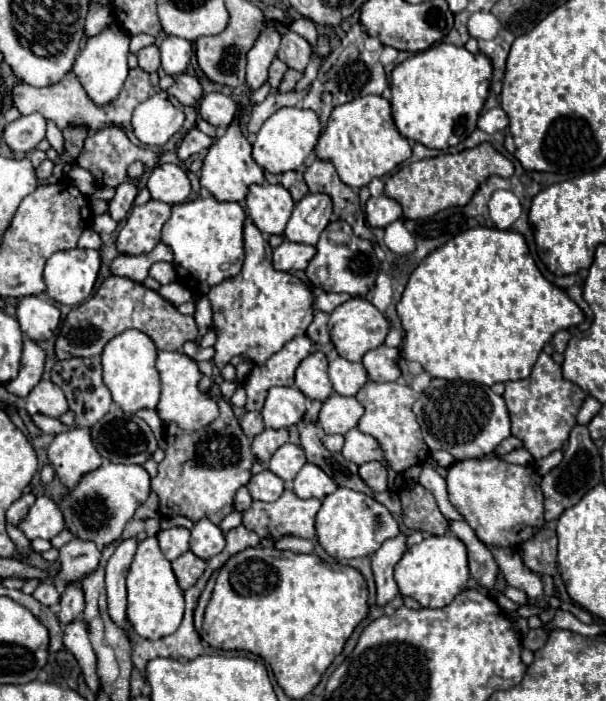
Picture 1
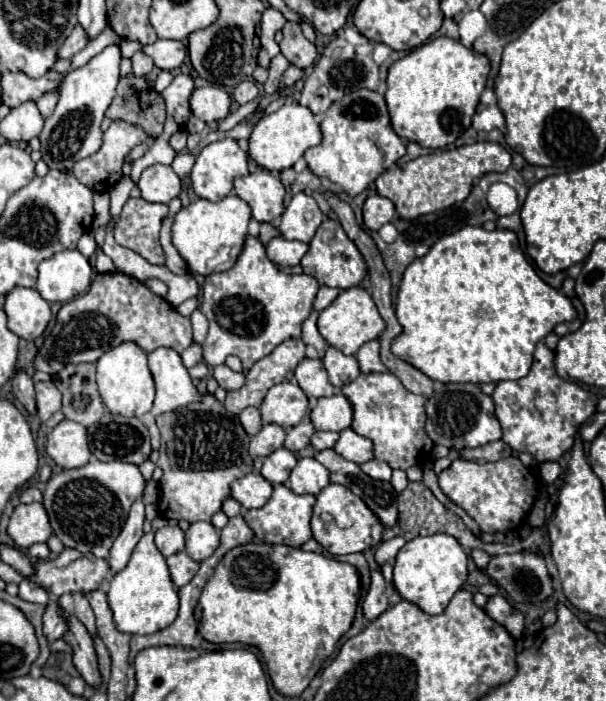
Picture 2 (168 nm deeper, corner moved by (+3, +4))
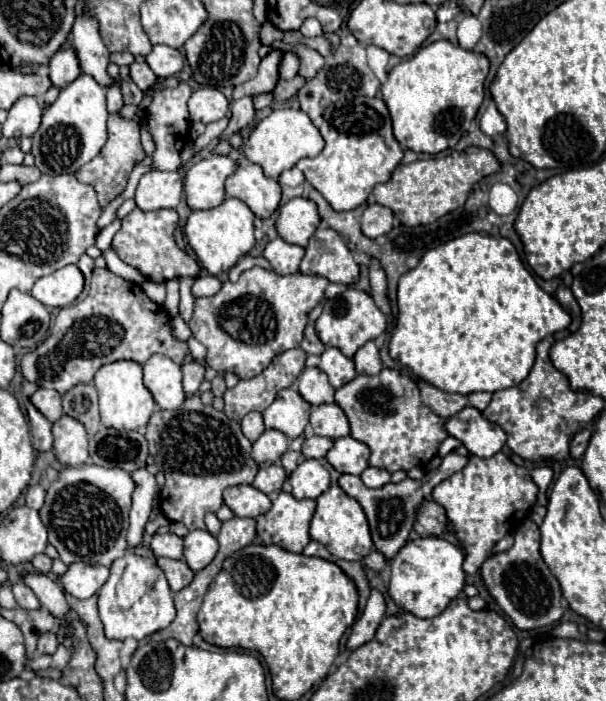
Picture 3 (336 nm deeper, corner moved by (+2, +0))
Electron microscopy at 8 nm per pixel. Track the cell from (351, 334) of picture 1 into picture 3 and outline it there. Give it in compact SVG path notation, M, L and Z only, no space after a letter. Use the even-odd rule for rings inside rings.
M347 288L341 296L325 302L323 314L315 322L315 330L325 346L335 346L351 358L365 342L375 340L379 334L387 330L387 316L375 306L373 298L367 292Z

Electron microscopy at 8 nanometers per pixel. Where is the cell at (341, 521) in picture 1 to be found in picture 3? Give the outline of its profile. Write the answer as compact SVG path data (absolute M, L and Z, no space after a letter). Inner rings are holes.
M333 484L327 492L323 492L317 498L317 510L311 520L309 536L315 542L321 542L335 558L341 558L341 560L363 560L373 548L369 524L365 520L363 508L357 504L357 500L347 496L337 484Z

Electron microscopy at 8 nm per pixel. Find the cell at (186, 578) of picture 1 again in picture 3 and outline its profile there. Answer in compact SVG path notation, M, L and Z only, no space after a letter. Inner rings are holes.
M159 558L157 566L163 570L163 574L169 580L169 586L173 592L179 592L193 580L193 570L185 564L185 560L169 560L169 558Z

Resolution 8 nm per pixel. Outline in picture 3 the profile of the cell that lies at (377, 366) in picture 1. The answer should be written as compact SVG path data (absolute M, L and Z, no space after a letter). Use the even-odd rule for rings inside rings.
M367 342L363 344L357 354L353 356L355 362L355 370L357 374L377 374L381 372L381 358L379 358L379 350L375 346L375 342Z

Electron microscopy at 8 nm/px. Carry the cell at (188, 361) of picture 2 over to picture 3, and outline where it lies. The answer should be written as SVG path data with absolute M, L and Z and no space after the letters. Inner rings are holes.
M189 362L189 364L183 364L181 368L183 368L183 390L187 396L191 396L199 390L199 384L203 382L205 366L199 362Z

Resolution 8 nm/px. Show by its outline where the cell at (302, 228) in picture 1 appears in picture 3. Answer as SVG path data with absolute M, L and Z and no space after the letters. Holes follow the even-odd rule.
M291 198L279 208L275 228L285 242L305 248L319 222L321 218L317 214L317 206L309 198Z

